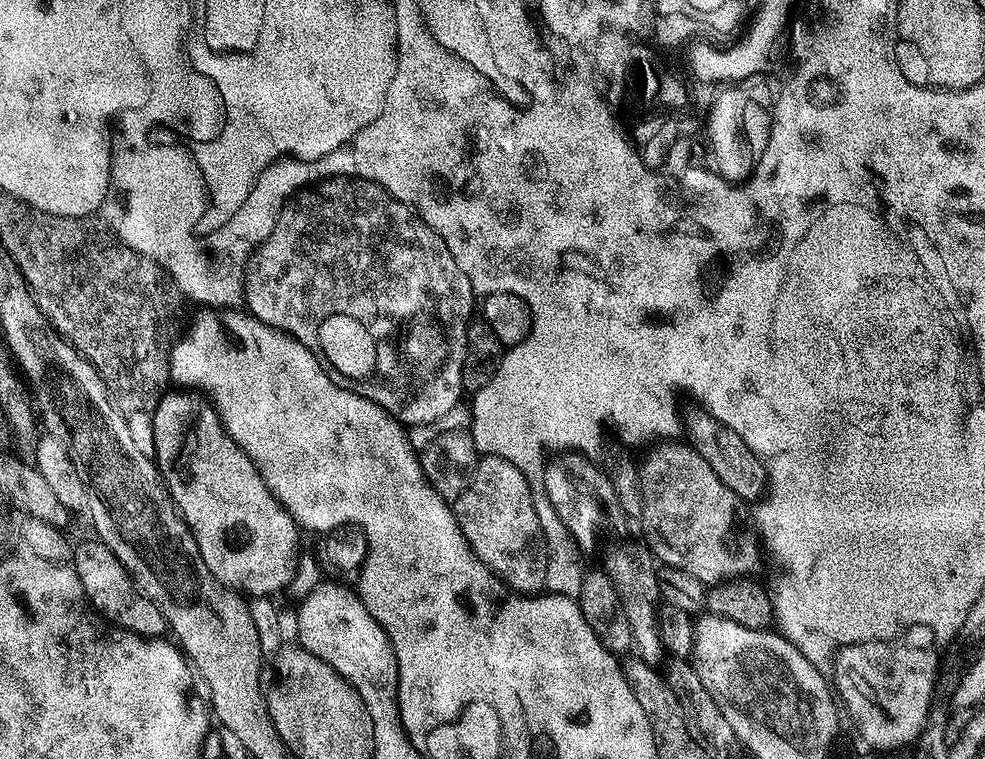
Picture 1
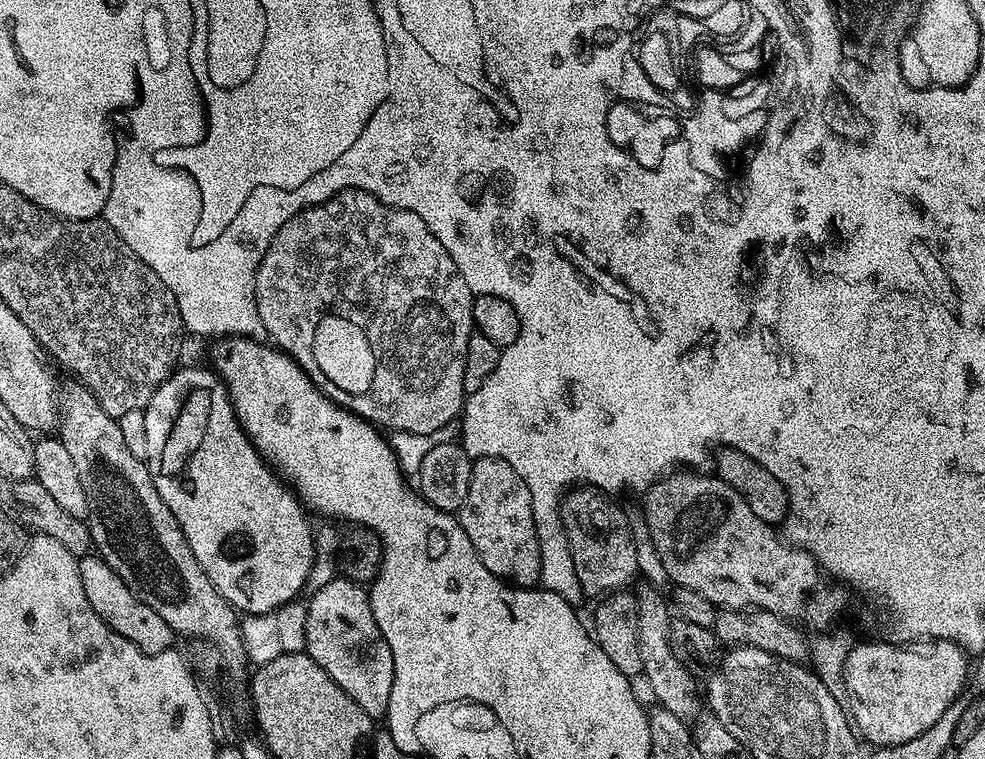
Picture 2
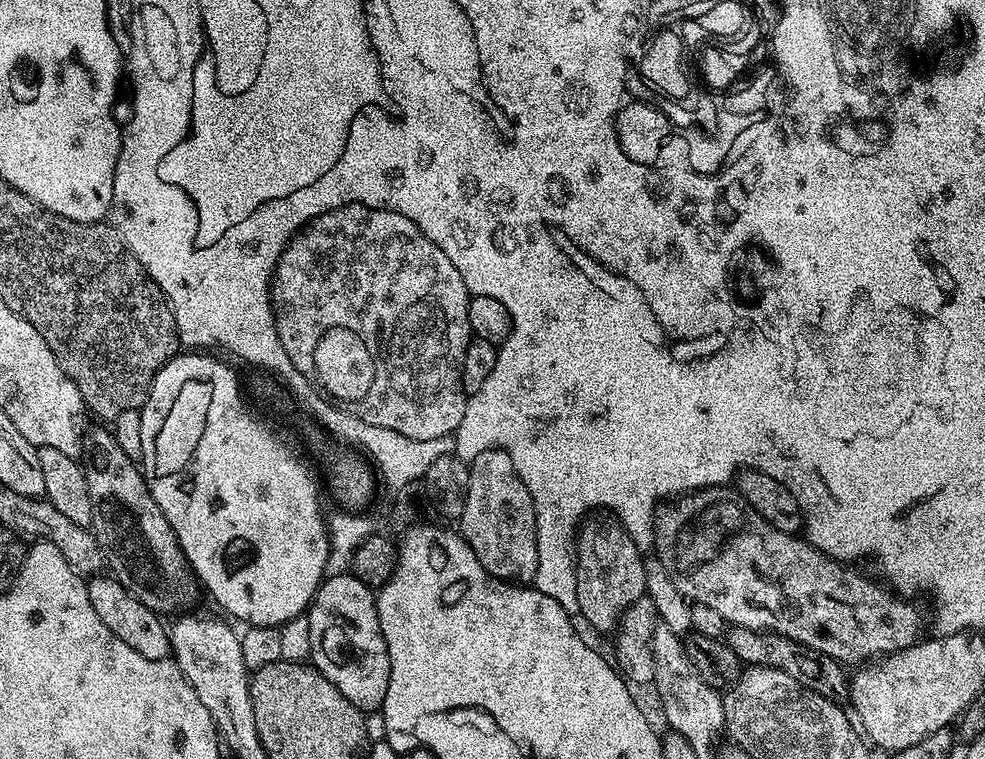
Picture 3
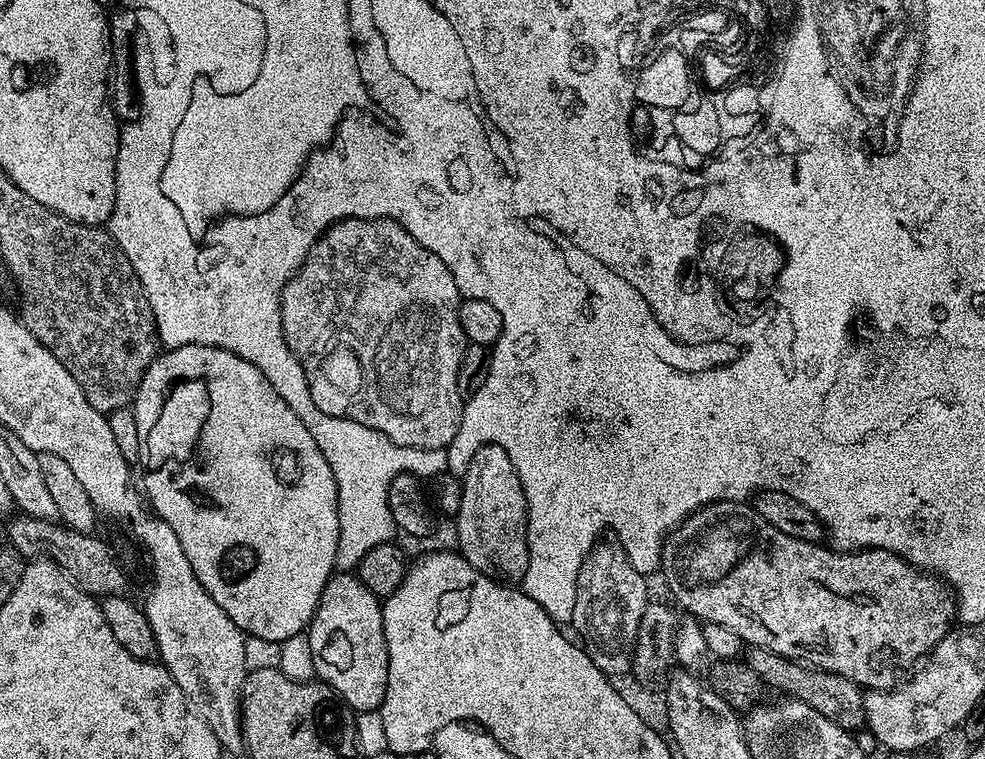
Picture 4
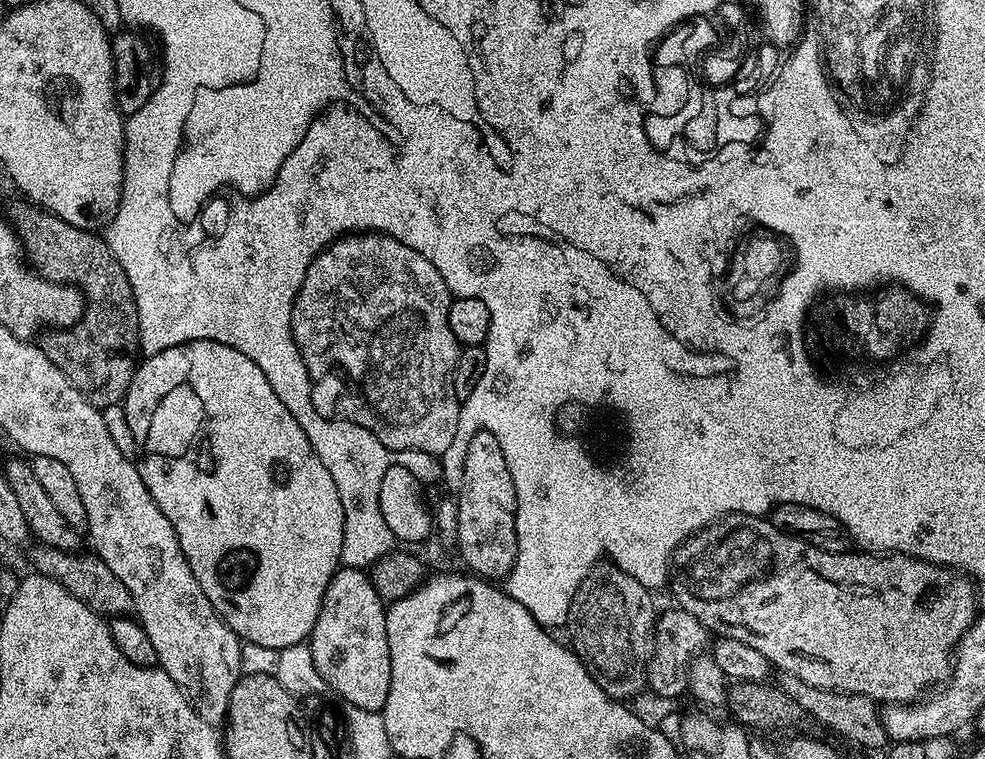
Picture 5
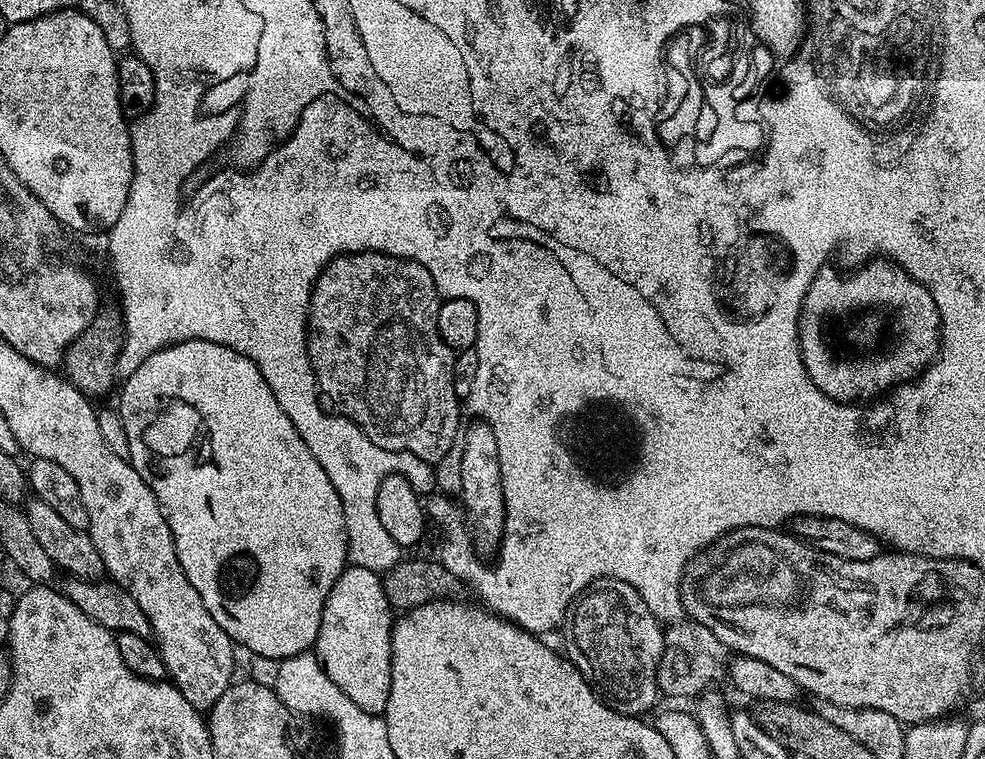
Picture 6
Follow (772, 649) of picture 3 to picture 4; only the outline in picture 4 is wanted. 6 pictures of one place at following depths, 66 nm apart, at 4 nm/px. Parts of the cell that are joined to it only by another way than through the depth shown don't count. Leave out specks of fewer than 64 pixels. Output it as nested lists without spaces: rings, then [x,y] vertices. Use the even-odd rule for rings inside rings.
[[[752,648],[746,656],[746,663],[752,667],[754,674],[765,685],[777,688],[777,693],[793,696],[795,700],[806,702],[806,706],[814,706],[818,714],[826,714],[830,722],[849,730],[863,729],[864,722],[864,692],[853,680],[842,678],[838,674],[813,670],[796,660],[788,660],[784,656],[776,656],[764,648]]]

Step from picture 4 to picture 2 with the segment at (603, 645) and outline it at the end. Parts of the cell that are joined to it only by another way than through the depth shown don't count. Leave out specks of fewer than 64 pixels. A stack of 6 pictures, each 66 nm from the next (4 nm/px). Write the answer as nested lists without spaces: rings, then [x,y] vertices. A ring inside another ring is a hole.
[[[576,486],[571,489],[565,495],[561,506],[560,506],[560,521],[564,525],[564,533],[568,535],[568,545],[570,546],[570,554],[574,558],[574,574],[576,575],[576,583],[578,585],[579,591],[581,593],[585,592],[588,596],[596,596],[595,598],[604,598],[609,594],[619,593],[621,590],[624,590],[624,587],[631,582],[632,579],[636,578],[639,573],[638,566],[638,555],[635,554],[635,540],[631,536],[631,519],[629,514],[623,512],[618,505],[615,504],[615,499],[609,498],[605,493],[591,487],[591,486]]]

